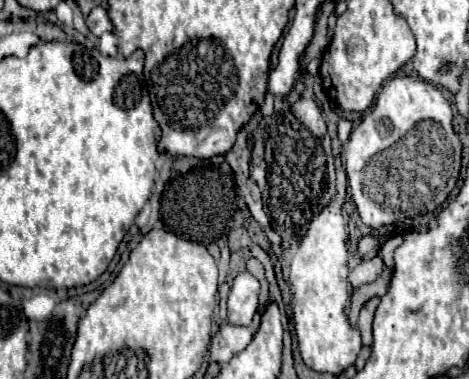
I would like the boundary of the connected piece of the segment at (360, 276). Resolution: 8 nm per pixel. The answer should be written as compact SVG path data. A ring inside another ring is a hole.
M376 255L374 259L368 259L368 261L358 263L350 271L350 283L352 283L352 287L360 287L364 283L374 281L382 273L382 267L384 267L384 263L382 263L382 257L380 255Z

